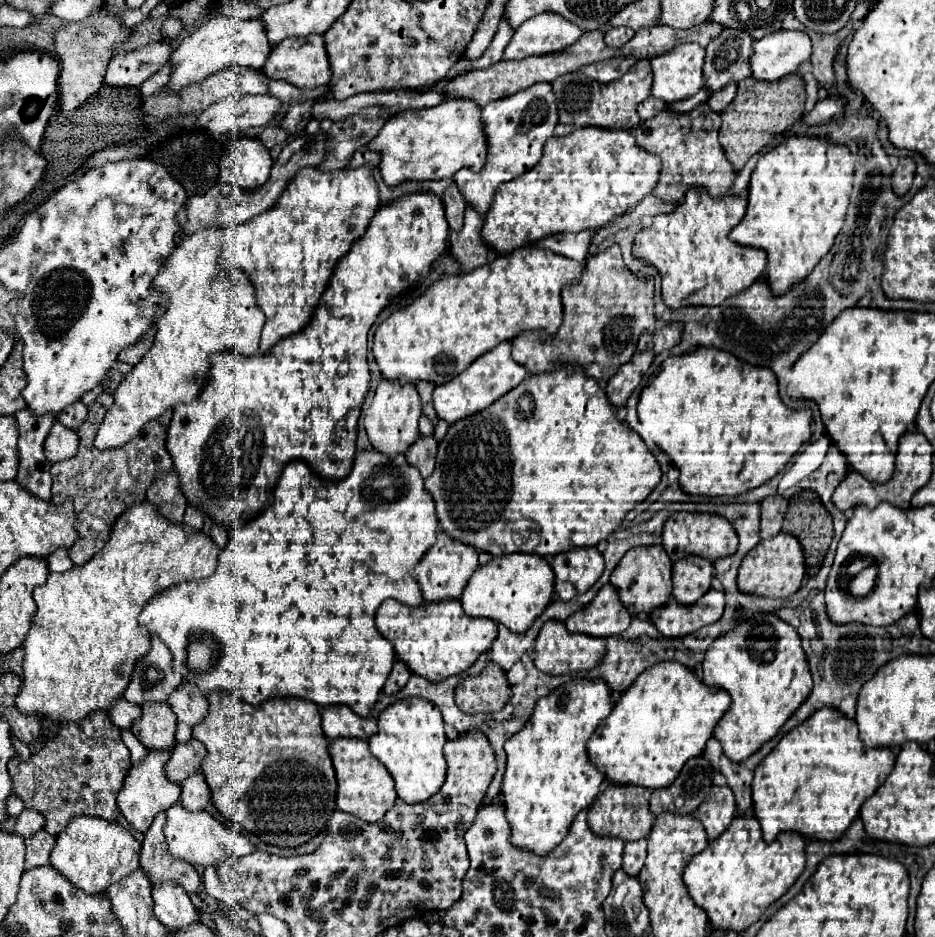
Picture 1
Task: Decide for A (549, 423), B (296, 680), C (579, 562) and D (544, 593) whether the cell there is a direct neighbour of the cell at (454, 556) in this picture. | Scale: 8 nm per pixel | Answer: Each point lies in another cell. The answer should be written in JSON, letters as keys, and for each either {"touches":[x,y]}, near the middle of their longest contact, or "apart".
{"A":{"touches":[459,540]},"B":{"touches":[418,563]},"C":"apart","D":{"touches":[467,582]}}

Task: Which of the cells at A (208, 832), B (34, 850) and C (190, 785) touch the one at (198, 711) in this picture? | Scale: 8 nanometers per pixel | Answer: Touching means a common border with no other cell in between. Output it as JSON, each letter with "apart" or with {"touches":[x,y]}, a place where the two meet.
{"A":"apart","B":"apart","C":"apart"}

